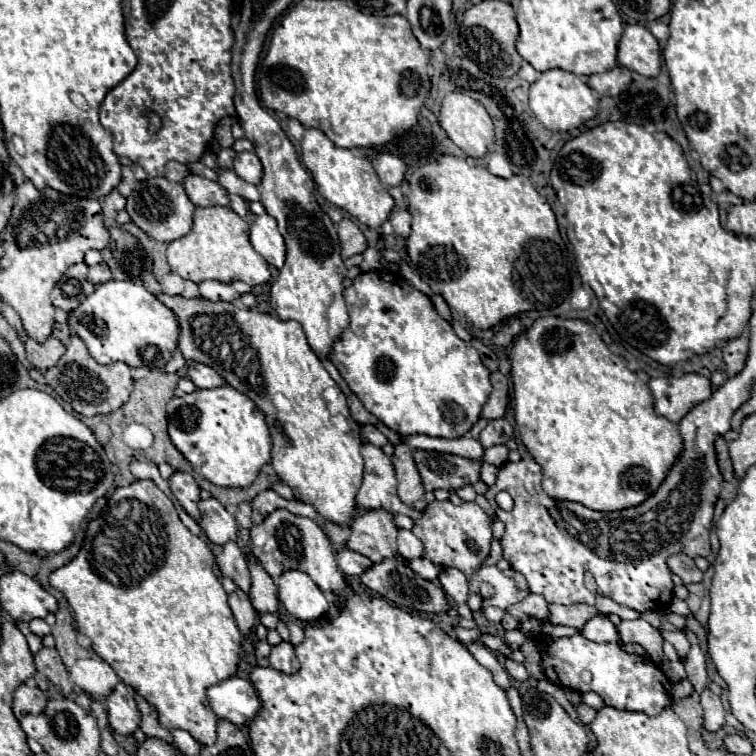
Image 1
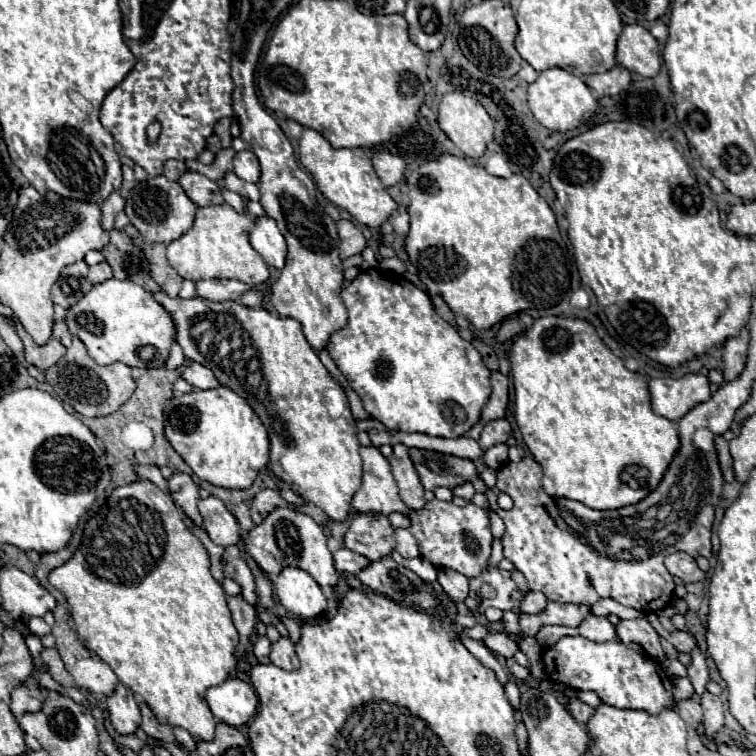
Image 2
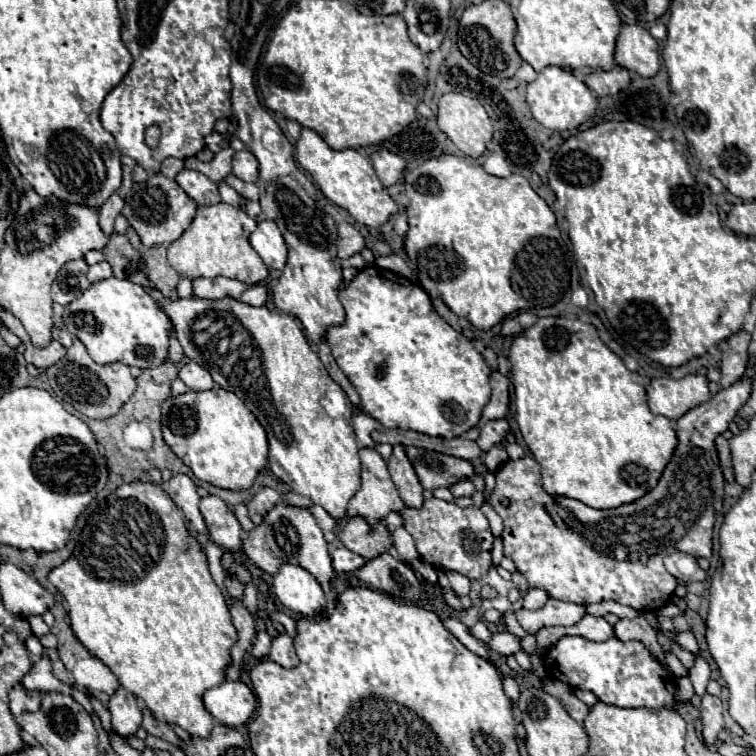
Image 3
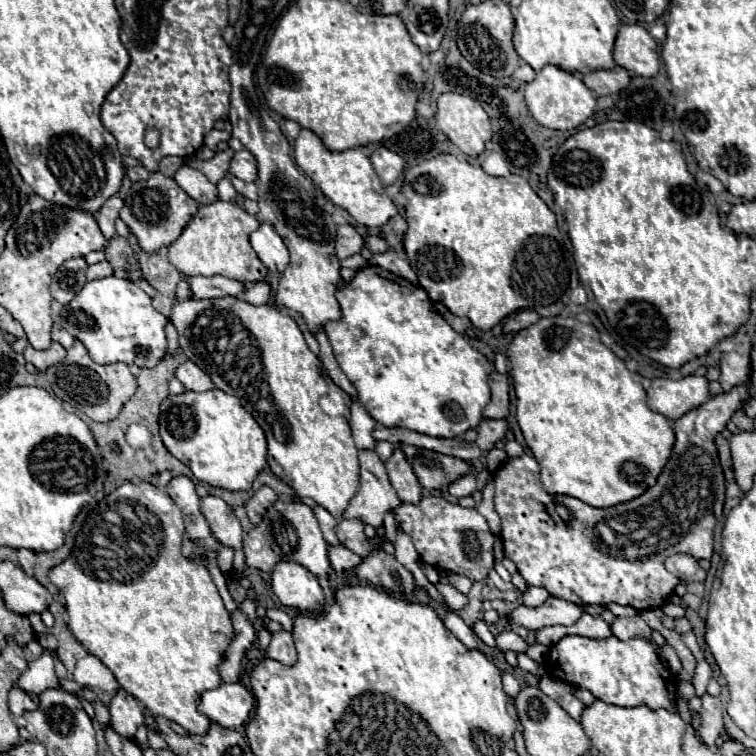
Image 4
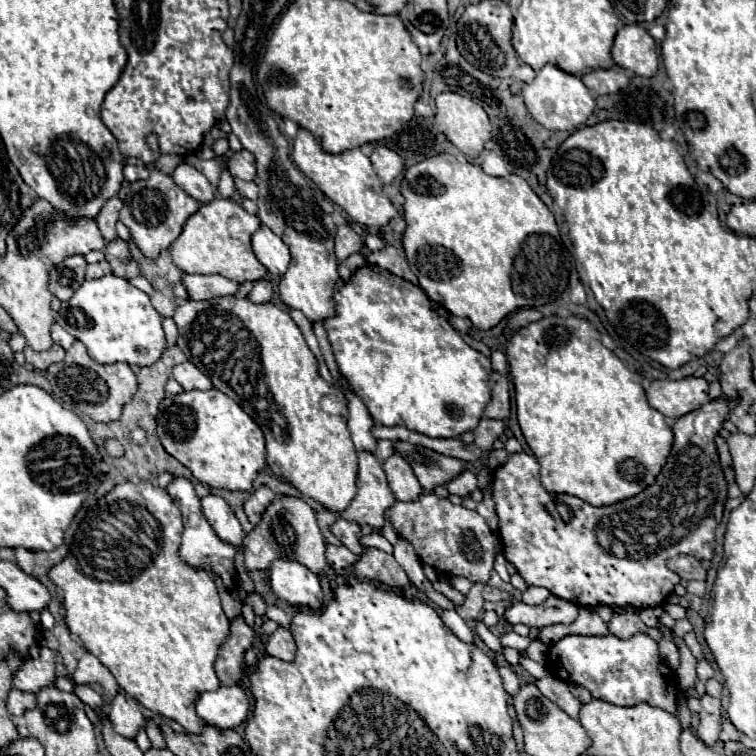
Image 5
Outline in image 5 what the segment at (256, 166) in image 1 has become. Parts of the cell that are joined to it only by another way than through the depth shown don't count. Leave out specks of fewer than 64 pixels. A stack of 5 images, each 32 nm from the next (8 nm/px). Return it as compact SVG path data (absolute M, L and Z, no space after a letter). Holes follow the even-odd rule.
M248 150L234 152L234 156L228 160L228 172L234 178L242 180L254 180L256 178L256 160Z

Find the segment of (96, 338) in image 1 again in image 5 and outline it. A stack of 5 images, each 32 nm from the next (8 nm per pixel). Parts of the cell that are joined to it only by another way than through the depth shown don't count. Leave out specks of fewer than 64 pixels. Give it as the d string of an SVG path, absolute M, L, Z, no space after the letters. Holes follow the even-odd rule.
M114 274L98 280L86 280L74 292L72 300L62 302L56 322L78 338L98 364L126 362L130 366L152 366L166 350L162 316L150 304L148 294Z

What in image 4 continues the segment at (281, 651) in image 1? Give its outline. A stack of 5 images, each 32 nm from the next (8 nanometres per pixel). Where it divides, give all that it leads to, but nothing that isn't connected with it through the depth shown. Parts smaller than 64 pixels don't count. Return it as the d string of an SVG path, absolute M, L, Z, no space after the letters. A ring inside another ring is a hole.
M286 630L274 632L266 656L272 658L272 660L278 660L280 664L286 664L286 666L296 664L296 648L294 648L292 634L286 632Z

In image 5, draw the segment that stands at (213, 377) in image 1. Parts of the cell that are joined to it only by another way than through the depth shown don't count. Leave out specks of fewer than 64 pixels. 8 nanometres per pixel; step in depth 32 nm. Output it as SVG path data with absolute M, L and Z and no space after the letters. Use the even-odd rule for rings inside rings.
M192 362L178 364L172 370L172 376L182 384L184 390L210 390L212 388L210 378L204 372L200 372Z

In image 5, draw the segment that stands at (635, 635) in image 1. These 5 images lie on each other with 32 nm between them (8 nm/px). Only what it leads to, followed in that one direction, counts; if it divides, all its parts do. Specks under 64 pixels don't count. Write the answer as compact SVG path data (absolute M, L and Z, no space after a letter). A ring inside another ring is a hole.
M614 614L614 618L608 622L608 628L614 636L628 640L638 632L646 632L648 626L638 618L638 614Z

